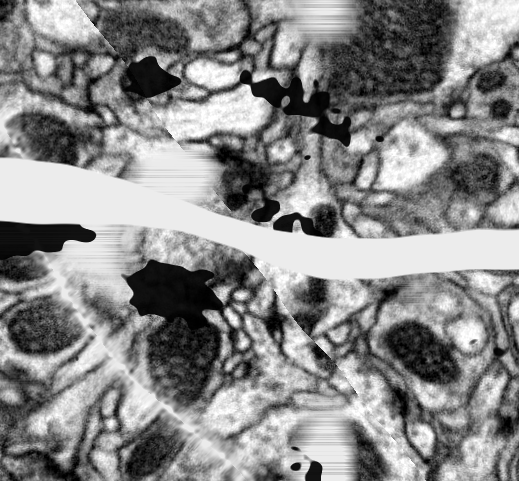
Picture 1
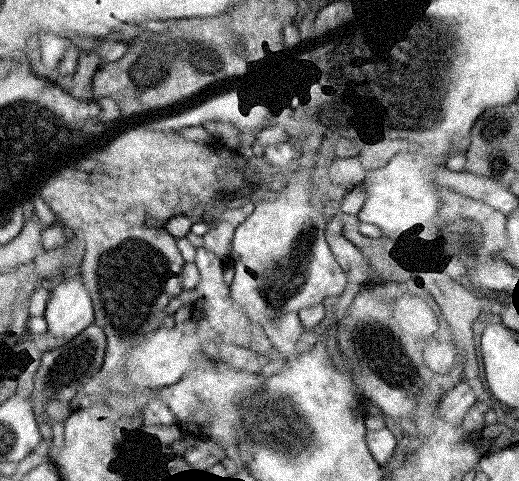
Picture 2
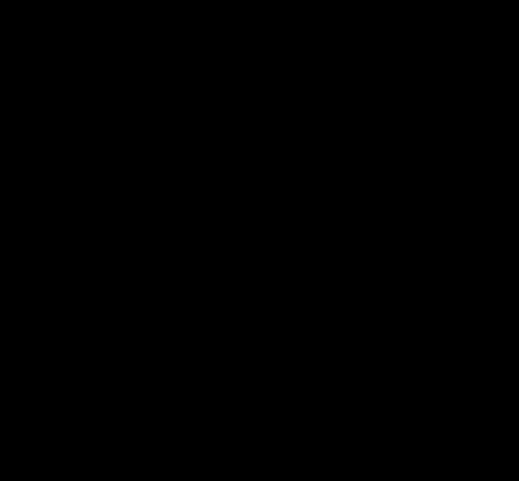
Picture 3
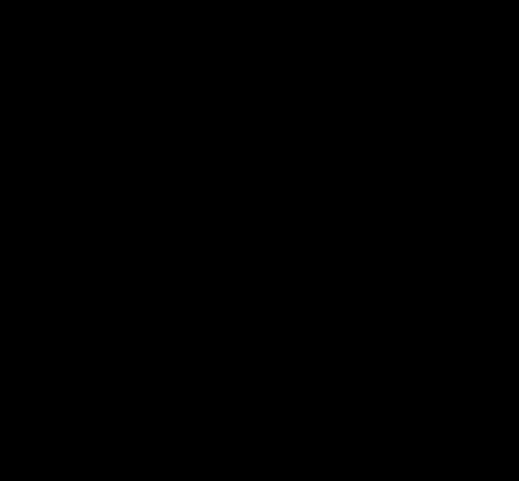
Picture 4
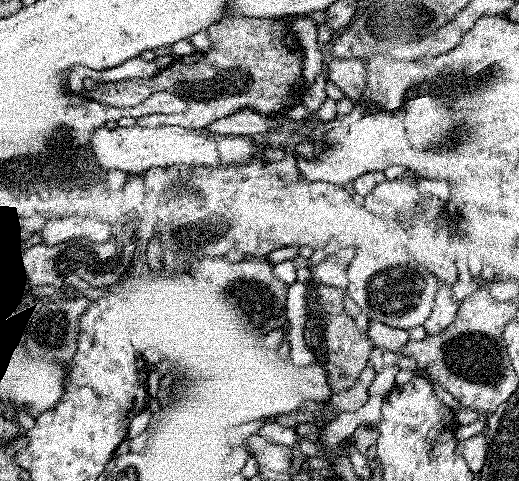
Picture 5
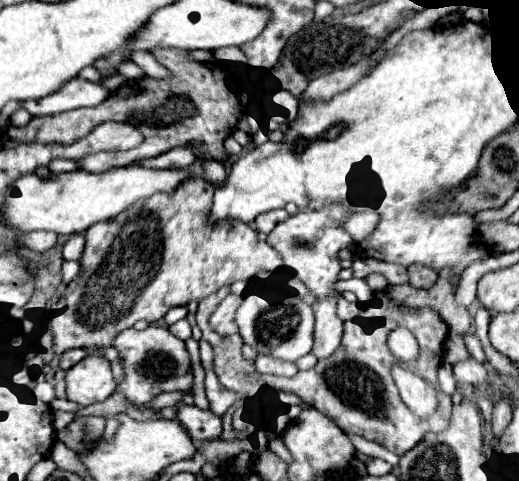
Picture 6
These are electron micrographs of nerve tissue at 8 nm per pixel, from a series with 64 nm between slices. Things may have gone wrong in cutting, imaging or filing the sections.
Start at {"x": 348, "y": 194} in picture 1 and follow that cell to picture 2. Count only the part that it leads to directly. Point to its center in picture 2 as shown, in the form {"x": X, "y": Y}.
{"x": 383, "y": 254}

